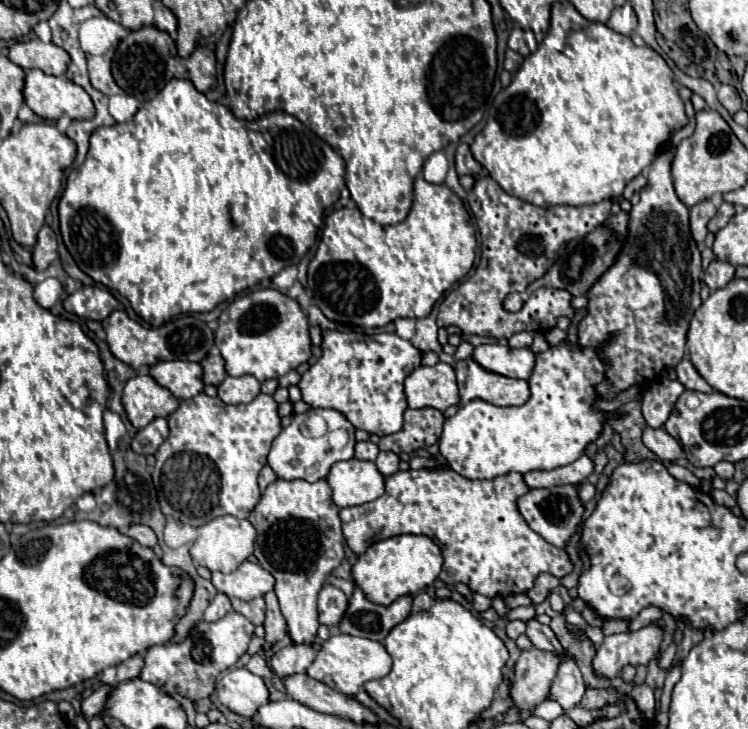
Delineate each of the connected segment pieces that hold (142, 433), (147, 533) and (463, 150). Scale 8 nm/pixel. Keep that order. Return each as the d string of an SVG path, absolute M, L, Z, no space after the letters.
M156 418L146 428L136 432L132 440L132 450L138 454L154 454L166 438L168 438L168 422L166 418Z
M134 524L128 528L128 536L134 538L138 544L142 546L148 546L148 548L154 548L156 546L156 534L148 528L148 526L142 526L142 524Z
M460 144L456 148L456 172L458 172L458 176L462 176L462 174L476 176L482 172L482 166L474 160L468 144Z

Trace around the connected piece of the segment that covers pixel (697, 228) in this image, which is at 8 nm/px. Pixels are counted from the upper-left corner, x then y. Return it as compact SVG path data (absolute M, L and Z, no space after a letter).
M704 200L704 202L690 208L690 230L692 230L692 236L698 244L704 242L704 238L708 234L706 224L714 214L716 214L716 206L710 200Z

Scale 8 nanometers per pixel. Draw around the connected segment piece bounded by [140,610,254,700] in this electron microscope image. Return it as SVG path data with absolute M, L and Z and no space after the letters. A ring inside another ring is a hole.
M234 610L228 612L224 618L220 618L218 622L200 620L192 628L190 636L184 638L182 642L168 642L168 644L152 646L144 656L146 664L140 672L140 678L160 686L168 694L180 692L192 700L206 698L214 692L216 676L228 668L232 668L240 660L240 656L248 650L252 634L254 634L254 624ZM192 636L196 636L196 644L194 644ZM194 646L196 646L196 658L194 658Z

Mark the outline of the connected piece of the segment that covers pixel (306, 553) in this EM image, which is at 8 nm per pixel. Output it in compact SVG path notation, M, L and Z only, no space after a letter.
M276 480L262 492L262 498L250 512L248 520L258 532L254 556L258 558L258 564L276 578L274 592L292 642L316 644L320 626L316 596L326 578L344 558L338 506L332 502L328 482L318 480L310 484L306 480Z

